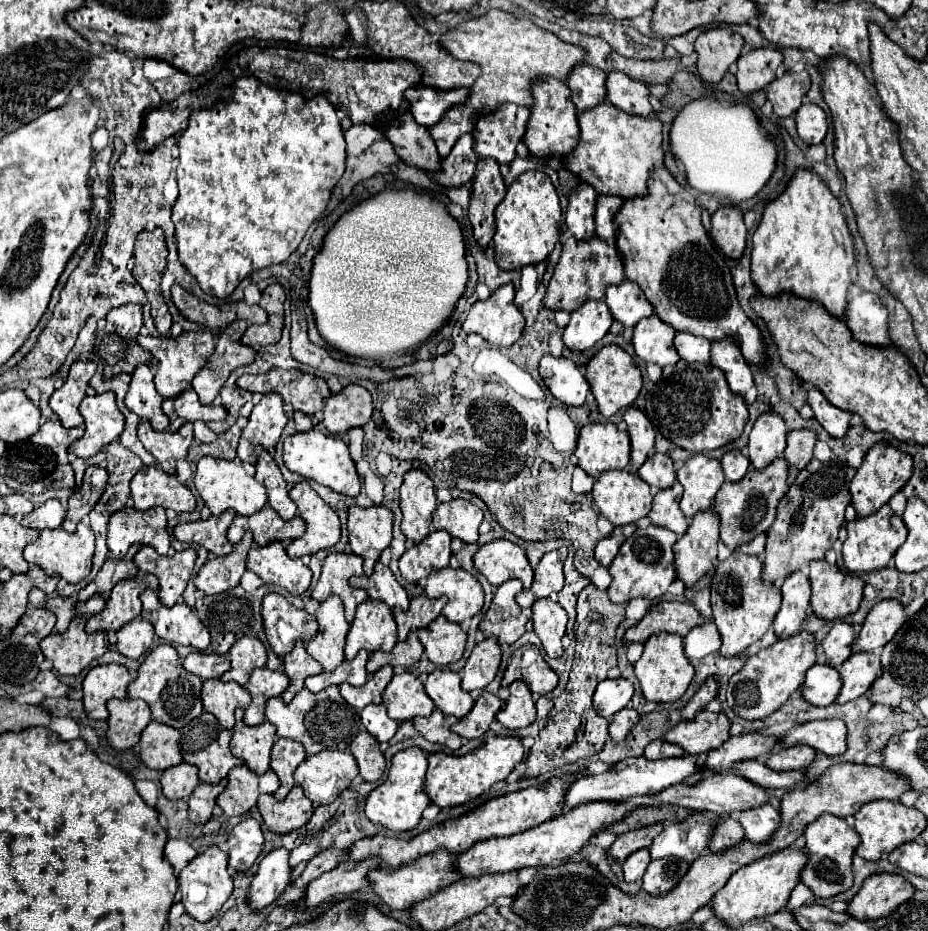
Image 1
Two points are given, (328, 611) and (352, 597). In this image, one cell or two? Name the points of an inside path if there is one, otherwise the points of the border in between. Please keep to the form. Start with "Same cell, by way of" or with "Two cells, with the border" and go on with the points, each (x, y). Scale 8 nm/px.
Two cells, with the border (321, 603), (325, 602), (327, 598), (333, 597), (334, 595), (341, 598), (344, 604), (345, 620), (350, 625)

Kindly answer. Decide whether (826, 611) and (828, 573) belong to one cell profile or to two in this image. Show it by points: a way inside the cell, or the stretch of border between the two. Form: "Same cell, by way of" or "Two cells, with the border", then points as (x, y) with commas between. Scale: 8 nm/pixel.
Same cell, by way of (828, 611)

